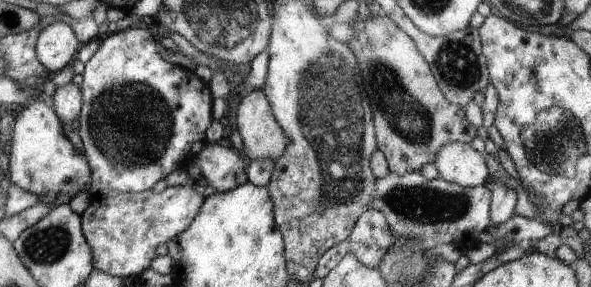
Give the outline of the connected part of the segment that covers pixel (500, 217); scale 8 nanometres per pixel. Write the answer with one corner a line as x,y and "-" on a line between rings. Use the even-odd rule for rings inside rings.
501,180
486,181
485,184
492,192
490,203
491,225
504,225
516,209
518,193
516,190
501,183

